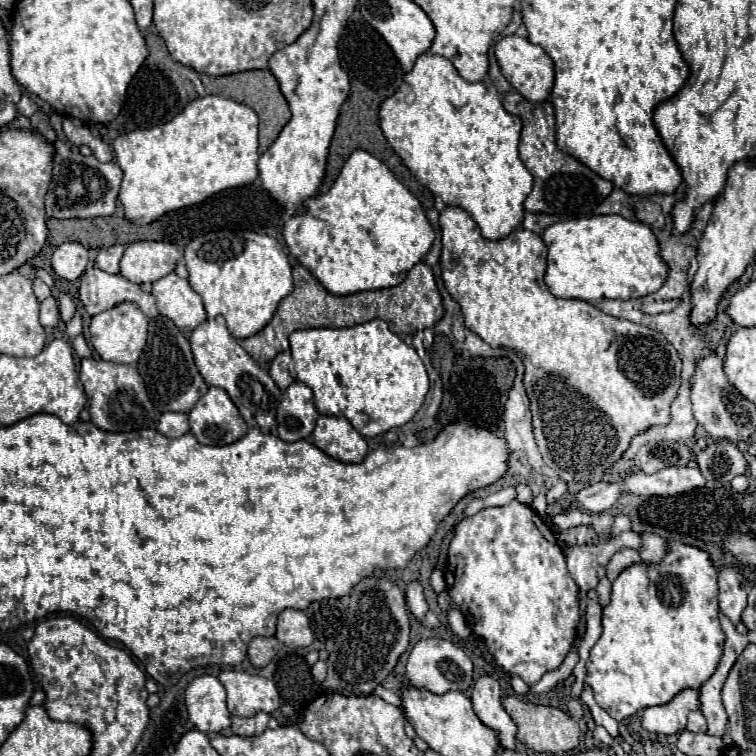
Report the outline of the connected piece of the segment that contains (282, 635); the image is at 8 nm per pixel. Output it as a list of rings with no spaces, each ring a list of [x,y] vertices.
[[[284,609],[278,615],[276,639],[284,645],[292,647],[308,647],[314,641],[312,629],[308,625],[308,617],[296,609]]]

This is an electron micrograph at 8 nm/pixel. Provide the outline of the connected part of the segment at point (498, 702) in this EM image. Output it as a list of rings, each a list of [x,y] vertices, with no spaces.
[[[486,675],[476,677],[470,699],[480,721],[500,733],[500,745],[506,749],[514,749],[516,747],[516,737],[514,737],[516,725],[502,707],[502,695],[500,695],[498,681]]]

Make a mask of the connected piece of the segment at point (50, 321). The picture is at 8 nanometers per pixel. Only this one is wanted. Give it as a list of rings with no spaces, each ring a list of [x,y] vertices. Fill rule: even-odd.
[[[48,297],[40,303],[40,323],[42,327],[56,327],[60,321],[60,313],[58,313],[58,305],[54,301],[54,297]]]

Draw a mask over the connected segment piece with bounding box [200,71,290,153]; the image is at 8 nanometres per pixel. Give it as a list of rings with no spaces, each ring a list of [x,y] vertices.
[[[244,71],[244,73],[232,73],[232,75],[222,75],[222,77],[208,77],[200,75],[200,81],[210,95],[222,95],[226,99],[234,99],[240,103],[246,103],[252,107],[258,117],[260,117],[260,153],[264,153],[280,135],[284,125],[290,121],[290,107],[280,91],[280,85],[276,77],[270,71]]]

